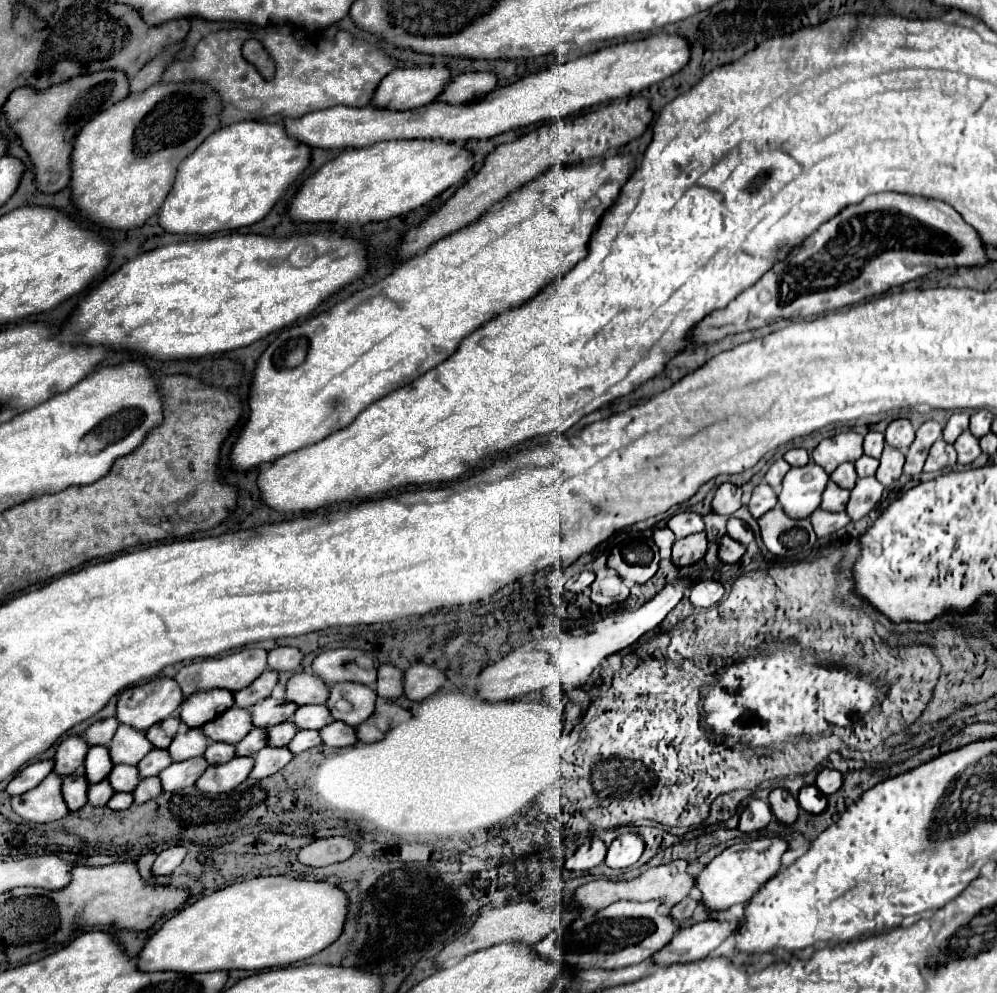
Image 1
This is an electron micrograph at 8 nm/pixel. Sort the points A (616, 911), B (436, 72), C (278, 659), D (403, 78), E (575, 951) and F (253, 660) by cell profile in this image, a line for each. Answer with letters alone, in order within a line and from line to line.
A E
B D
C
F

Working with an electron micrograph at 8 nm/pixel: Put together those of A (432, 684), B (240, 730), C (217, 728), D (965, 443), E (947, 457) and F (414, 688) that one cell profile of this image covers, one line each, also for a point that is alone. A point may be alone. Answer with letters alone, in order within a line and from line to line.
A F
B C
D
E

